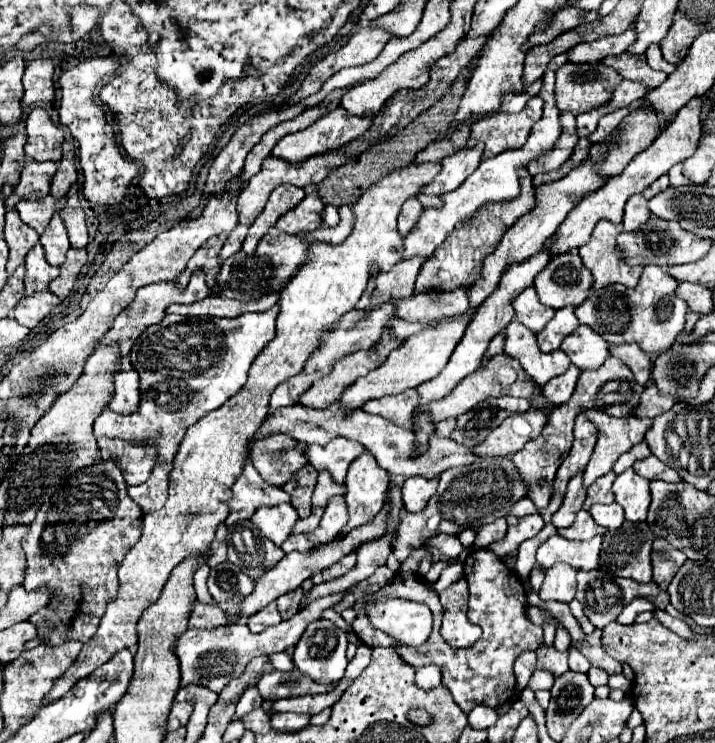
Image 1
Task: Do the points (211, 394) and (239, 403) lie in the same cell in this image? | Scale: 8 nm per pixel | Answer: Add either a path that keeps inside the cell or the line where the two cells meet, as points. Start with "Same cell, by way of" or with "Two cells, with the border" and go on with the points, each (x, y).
Two cells, with the border (190, 428), (208, 412), (213, 412), (220, 408), (220, 406), (223, 406), (226, 400), (229, 400), (244, 387), (251, 366)

